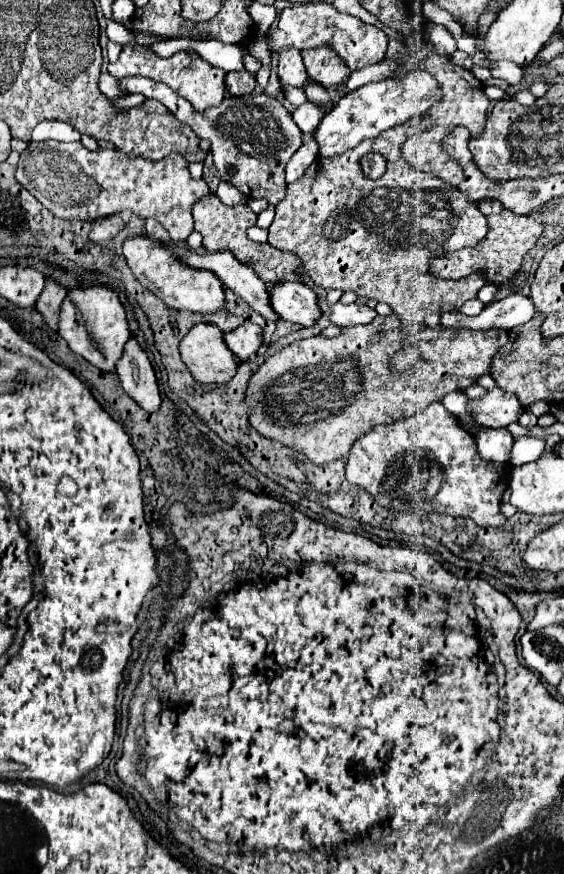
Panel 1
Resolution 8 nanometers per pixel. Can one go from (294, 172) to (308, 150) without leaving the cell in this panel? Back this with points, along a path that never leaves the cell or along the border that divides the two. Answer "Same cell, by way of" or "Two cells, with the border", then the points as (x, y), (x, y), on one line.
Same cell, by way of (296, 162)

